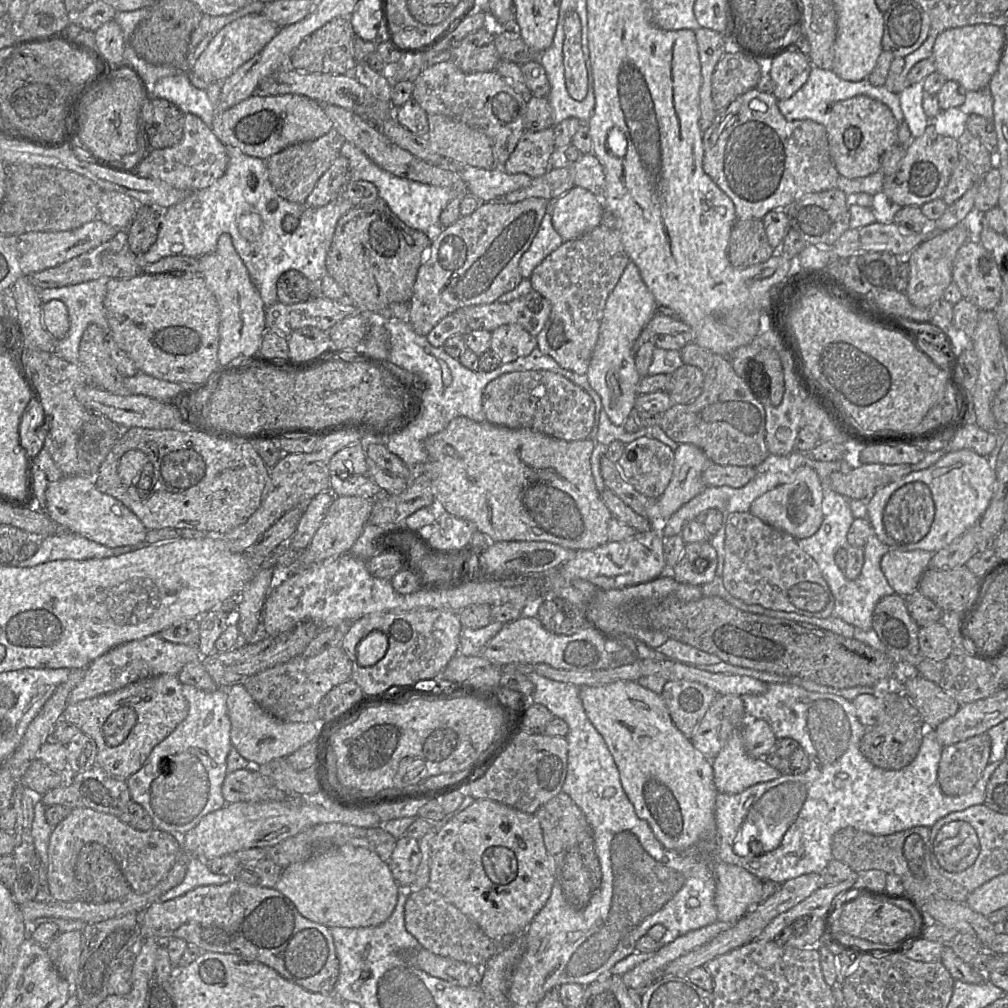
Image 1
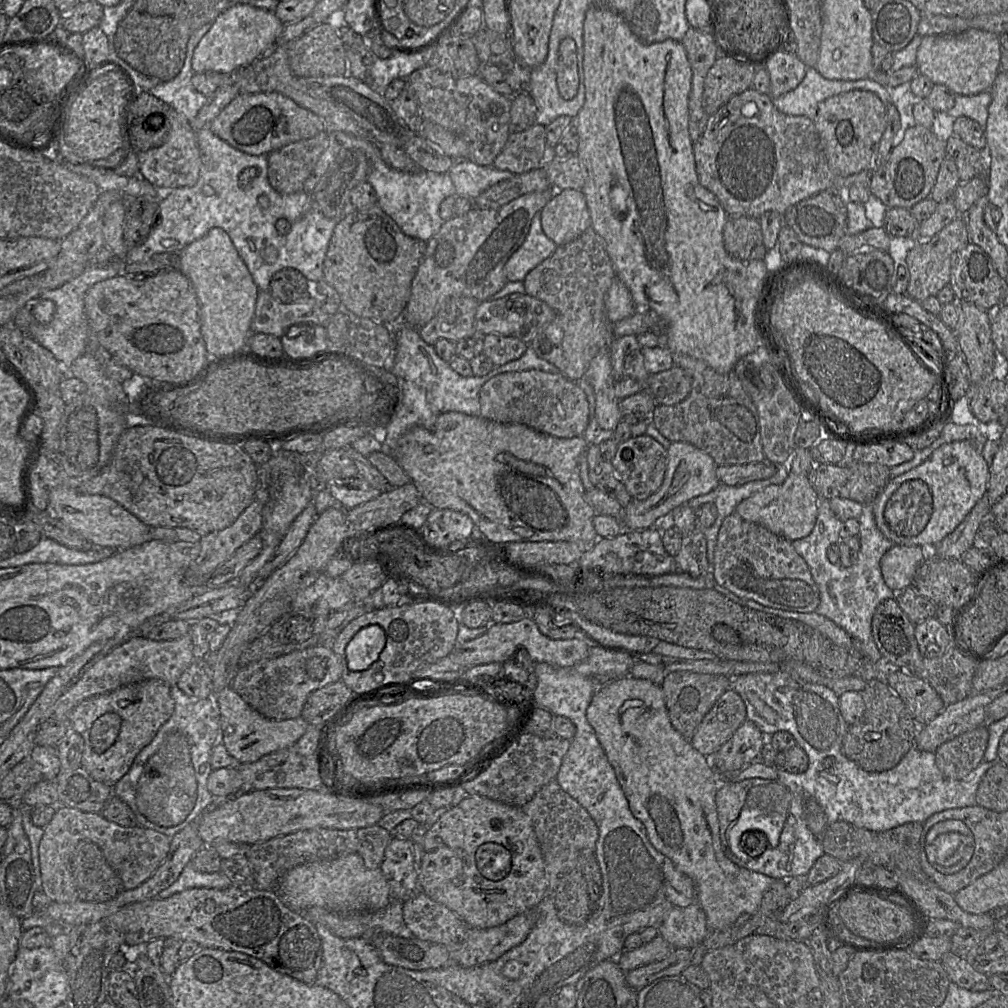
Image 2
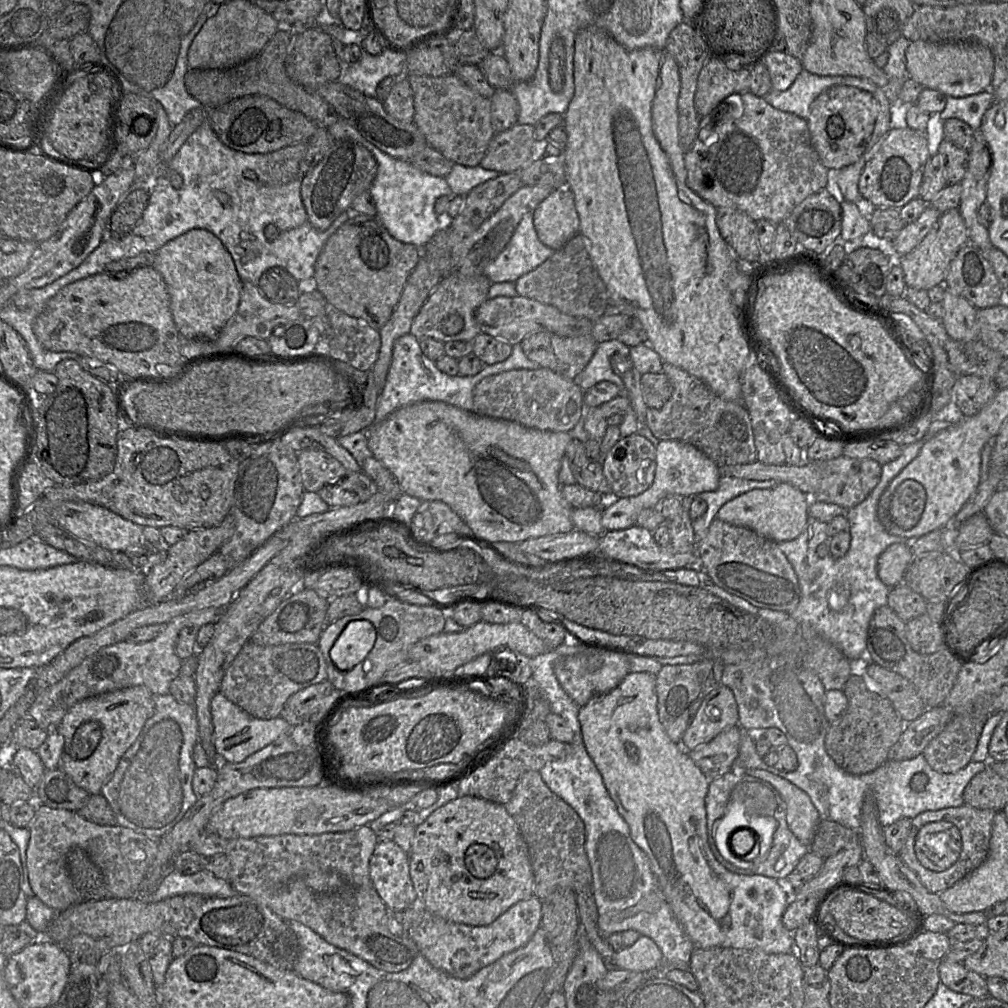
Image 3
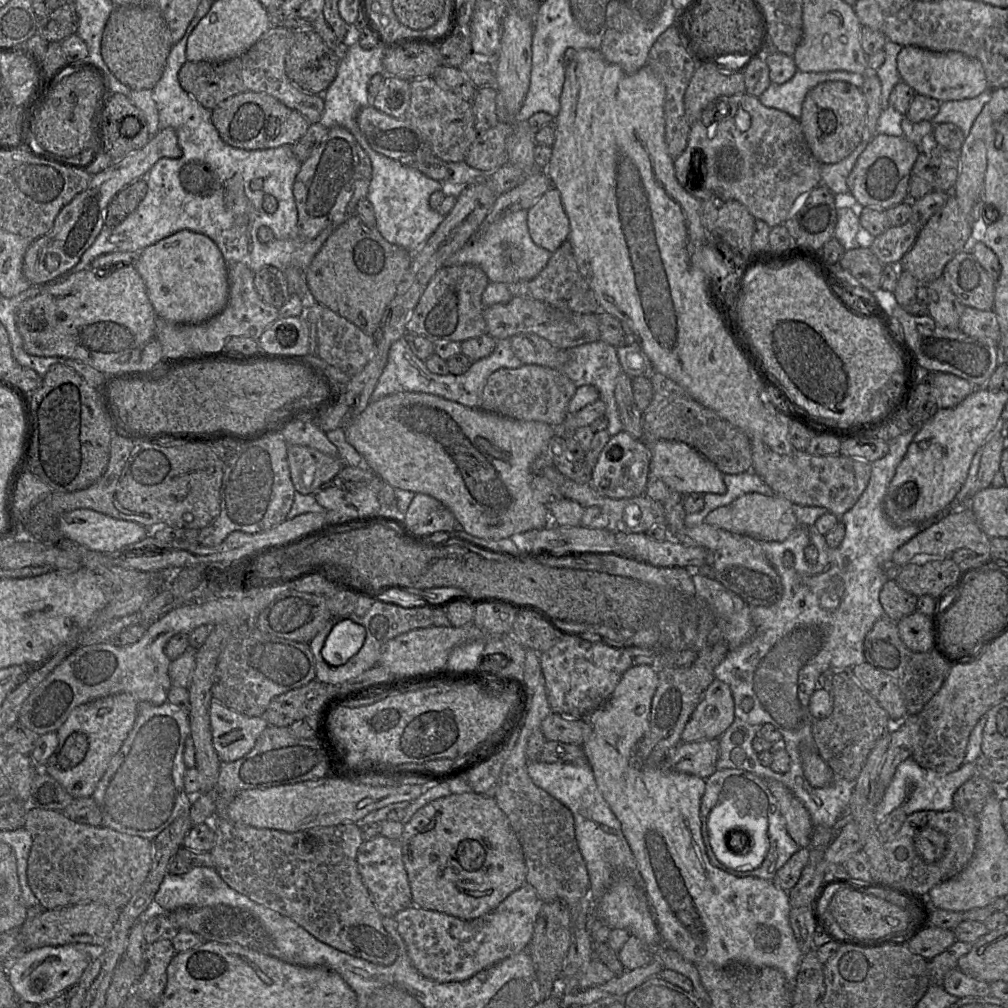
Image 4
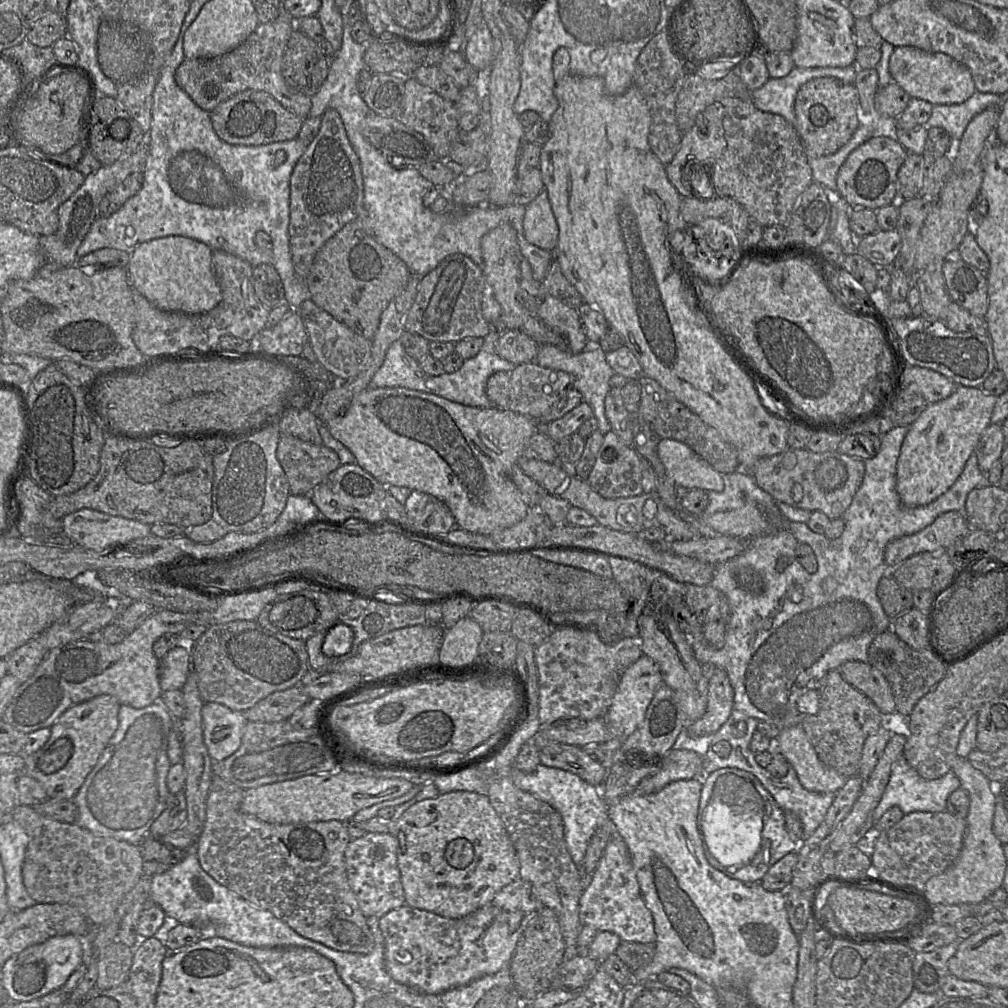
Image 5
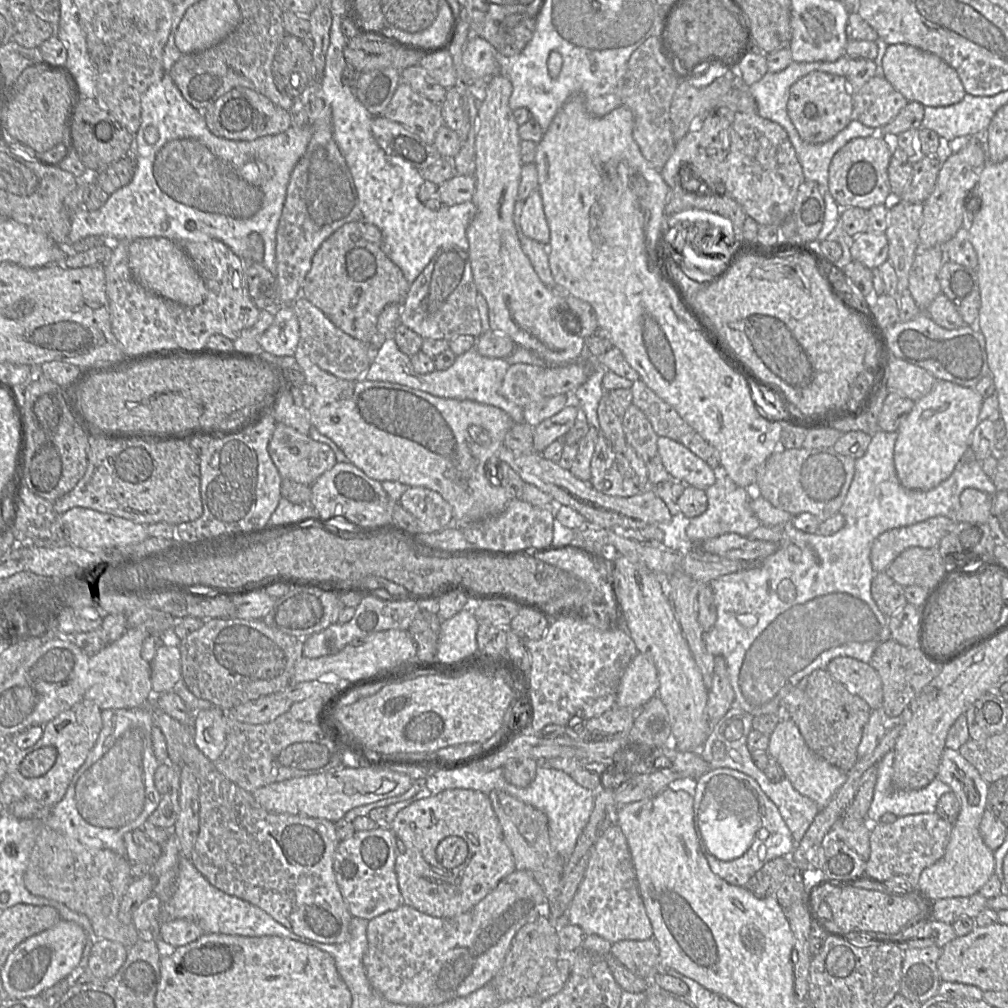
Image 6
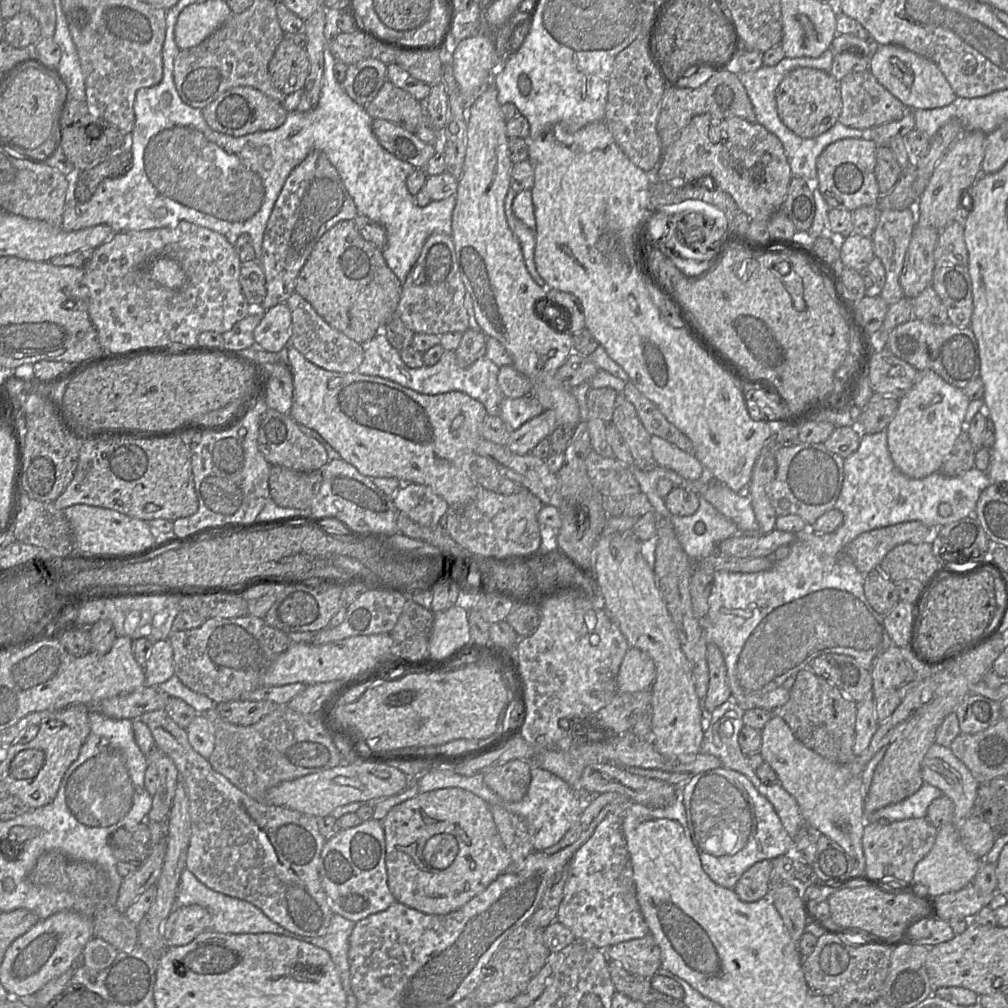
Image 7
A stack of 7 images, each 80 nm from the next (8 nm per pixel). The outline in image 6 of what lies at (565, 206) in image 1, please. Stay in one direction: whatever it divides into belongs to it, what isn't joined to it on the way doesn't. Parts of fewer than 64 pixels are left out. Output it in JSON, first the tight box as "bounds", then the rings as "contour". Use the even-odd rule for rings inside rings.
{"bounds":[520,189,550,245],"contour":[[[538,189],[534,190],[524,201],[520,225],[523,233],[530,239],[548,245],[550,229],[544,213],[542,197]]]}

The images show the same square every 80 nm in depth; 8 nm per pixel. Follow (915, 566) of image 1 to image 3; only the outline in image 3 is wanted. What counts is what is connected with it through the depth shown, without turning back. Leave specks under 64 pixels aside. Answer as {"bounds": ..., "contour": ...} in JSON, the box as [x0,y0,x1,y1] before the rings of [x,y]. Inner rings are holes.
{"bounds":[878,543,914,588],"contour":[[[910,543],[893,544],[878,558],[878,577],[889,588],[899,585],[903,583],[905,573],[914,559]]]}

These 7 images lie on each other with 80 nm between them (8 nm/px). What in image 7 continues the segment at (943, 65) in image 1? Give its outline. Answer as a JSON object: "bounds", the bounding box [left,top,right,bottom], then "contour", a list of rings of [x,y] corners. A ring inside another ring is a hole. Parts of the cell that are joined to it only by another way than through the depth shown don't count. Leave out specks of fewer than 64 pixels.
{"bounds":[868,45,957,110],"contour":[[[880,45],[870,58],[868,70],[885,89],[910,110],[941,108],[957,98],[934,62],[898,45]]]}

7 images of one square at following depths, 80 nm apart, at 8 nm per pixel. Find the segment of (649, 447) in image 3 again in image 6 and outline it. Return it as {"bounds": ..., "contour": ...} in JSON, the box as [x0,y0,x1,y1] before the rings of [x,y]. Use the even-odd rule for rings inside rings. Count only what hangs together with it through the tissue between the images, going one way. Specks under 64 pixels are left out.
{"bounds":[589,432,645,497],"contour":[[[600,432],[590,468],[589,482],[603,494],[631,497],[645,490],[626,457],[615,451]]]}

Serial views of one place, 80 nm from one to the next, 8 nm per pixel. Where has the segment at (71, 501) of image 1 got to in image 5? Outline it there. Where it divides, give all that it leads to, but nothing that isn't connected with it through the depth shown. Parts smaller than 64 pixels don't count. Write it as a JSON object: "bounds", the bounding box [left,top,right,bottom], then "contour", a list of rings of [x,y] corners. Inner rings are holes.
{"bounds":[61,509,151,552],"contour":[[[92,509],[74,511],[61,520],[65,534],[75,546],[95,552],[151,534],[149,525]]]}

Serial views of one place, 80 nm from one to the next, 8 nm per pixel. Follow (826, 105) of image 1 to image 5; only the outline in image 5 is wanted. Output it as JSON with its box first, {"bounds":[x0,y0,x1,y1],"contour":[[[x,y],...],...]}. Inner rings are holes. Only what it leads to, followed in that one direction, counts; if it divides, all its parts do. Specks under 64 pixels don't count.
{"bounds":[751,65,857,128],"contour":[[[856,65],[847,67],[794,67],[785,77],[770,77],[762,87],[751,91],[752,101],[759,110],[781,115],[796,128],[794,102],[797,92],[803,84],[820,77],[834,77],[853,84],[857,69]]]}

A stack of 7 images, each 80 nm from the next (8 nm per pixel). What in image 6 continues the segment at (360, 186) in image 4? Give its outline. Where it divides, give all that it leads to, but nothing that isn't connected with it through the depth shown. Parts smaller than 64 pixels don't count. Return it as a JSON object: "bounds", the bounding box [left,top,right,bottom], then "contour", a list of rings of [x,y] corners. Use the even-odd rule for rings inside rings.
{"bounds":[276,97,362,304],"contour":[[[321,97],[310,103],[312,136],[305,153],[295,164],[287,186],[286,198],[276,232],[276,283],[278,304],[292,304],[301,296],[301,288],[310,270],[313,255],[322,242],[347,222],[362,217],[352,175],[333,137],[332,112],[329,103]]]}

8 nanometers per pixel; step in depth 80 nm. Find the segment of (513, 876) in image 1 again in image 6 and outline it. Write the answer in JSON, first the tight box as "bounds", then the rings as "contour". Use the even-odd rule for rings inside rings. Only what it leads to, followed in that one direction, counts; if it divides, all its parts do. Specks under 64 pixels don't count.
{"bounds":[391,789,516,918],"contour":[[[448,789],[417,800],[399,811],[391,823],[397,875],[402,904],[441,918],[467,912],[480,902],[507,875],[516,870],[501,825],[487,795],[471,789]]]}

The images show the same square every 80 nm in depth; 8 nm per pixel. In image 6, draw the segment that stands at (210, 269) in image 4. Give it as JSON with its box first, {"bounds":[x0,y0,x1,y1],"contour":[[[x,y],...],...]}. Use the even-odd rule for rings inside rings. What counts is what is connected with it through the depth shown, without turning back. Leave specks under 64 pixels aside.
{"bounds":[128,237,204,306],"contour":[[[165,237],[137,238],[128,244],[128,264],[135,281],[148,291],[186,306],[203,303],[204,282],[183,248]]]}

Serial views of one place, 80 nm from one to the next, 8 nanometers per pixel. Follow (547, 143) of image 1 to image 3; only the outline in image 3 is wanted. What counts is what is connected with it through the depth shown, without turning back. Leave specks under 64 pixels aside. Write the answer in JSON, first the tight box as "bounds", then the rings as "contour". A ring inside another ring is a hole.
{"bounds":[479,124,544,174],"contour":[[[515,124],[495,133],[479,166],[503,174],[516,172],[543,157],[544,143],[536,141],[534,125]]]}

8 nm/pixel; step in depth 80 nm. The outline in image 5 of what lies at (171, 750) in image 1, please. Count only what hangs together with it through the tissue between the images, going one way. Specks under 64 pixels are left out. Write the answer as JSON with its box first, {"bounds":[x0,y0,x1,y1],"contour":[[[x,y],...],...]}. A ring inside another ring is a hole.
{"bounds":[73,703,181,845],"contour":[[[161,703],[144,708],[122,705],[118,718],[119,726],[116,732],[73,798],[79,810],[75,823],[97,835],[138,845],[150,835],[152,823],[170,802],[167,775],[172,764],[167,751],[170,735],[175,731],[176,720],[181,719],[175,719]]]}

